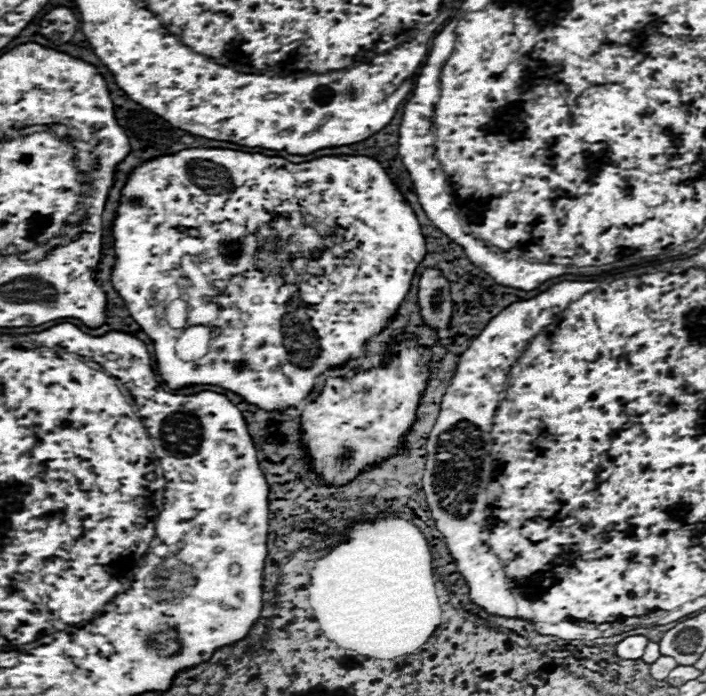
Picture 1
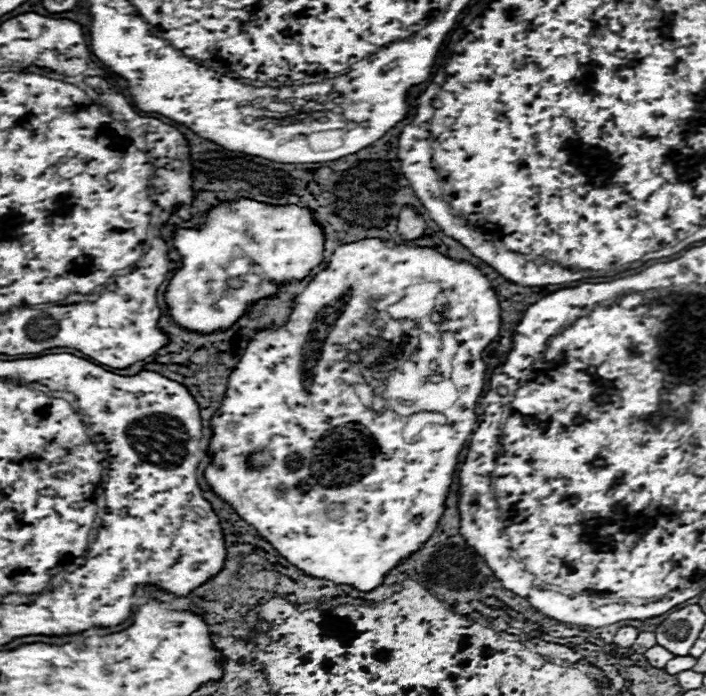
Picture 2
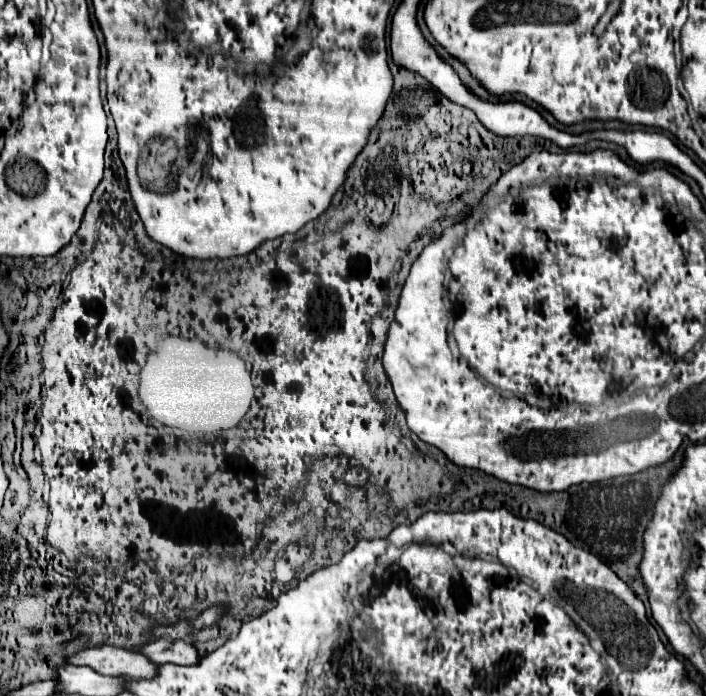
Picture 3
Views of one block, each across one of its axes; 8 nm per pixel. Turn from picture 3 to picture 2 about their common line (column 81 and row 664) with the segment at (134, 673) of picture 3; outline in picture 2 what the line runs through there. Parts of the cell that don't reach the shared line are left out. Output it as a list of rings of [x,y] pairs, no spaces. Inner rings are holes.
[[[658,644],[652,646],[652,648],[648,648],[648,652],[644,652],[644,656],[646,656],[646,660],[648,660],[654,668],[664,668],[666,662],[674,658],[666,648],[660,648]]]

